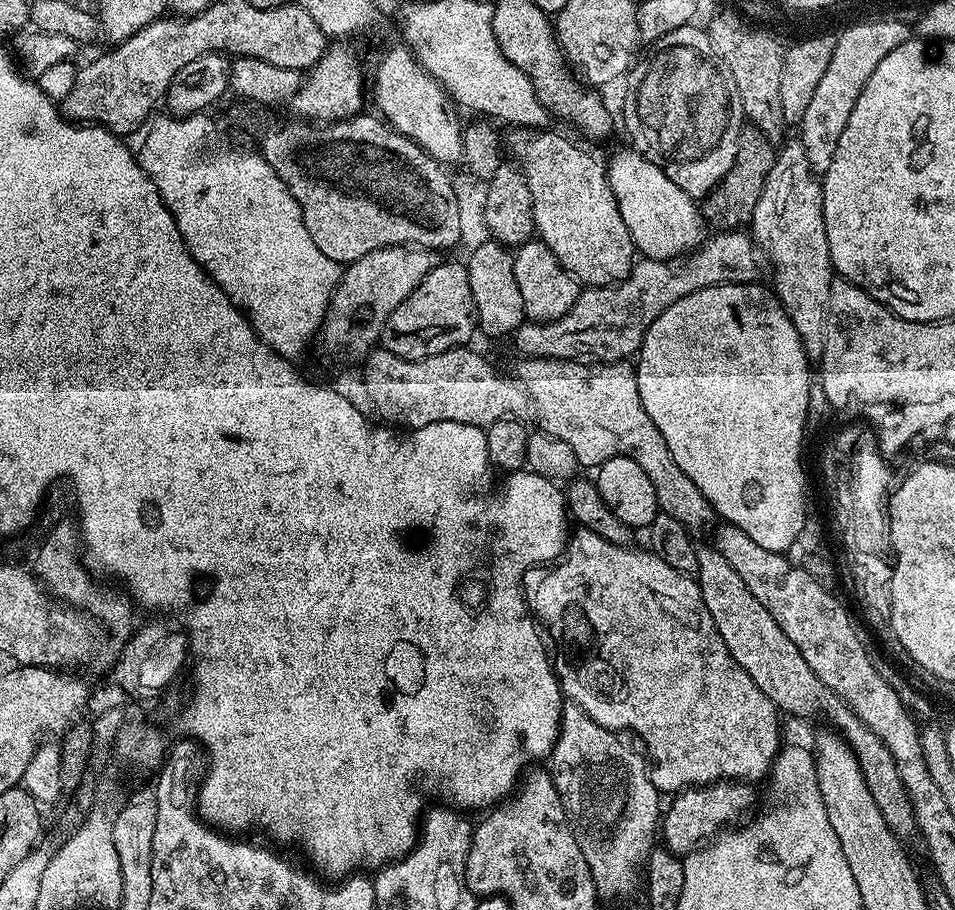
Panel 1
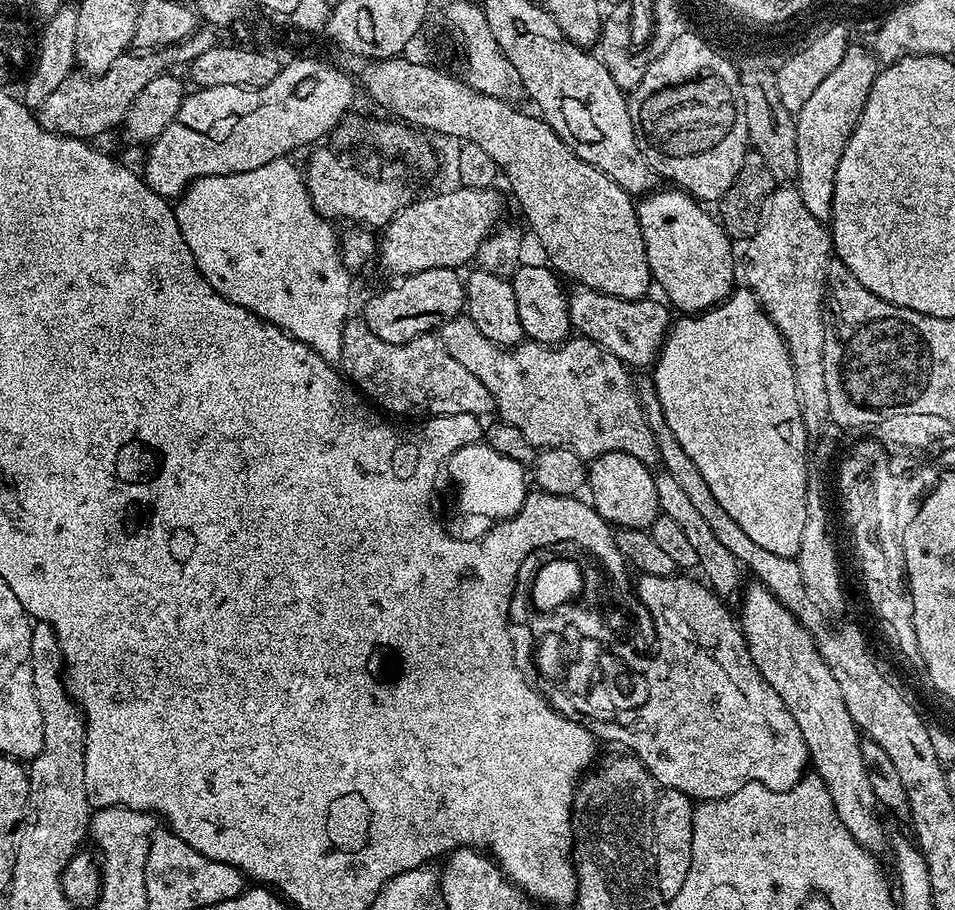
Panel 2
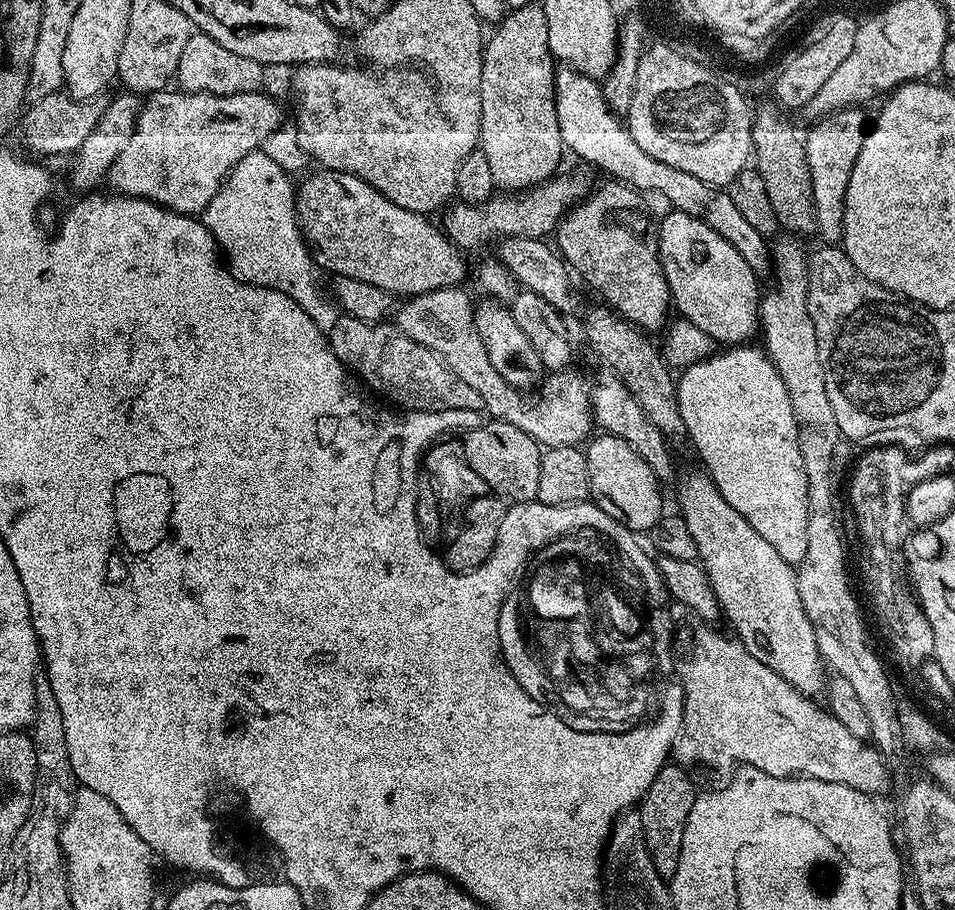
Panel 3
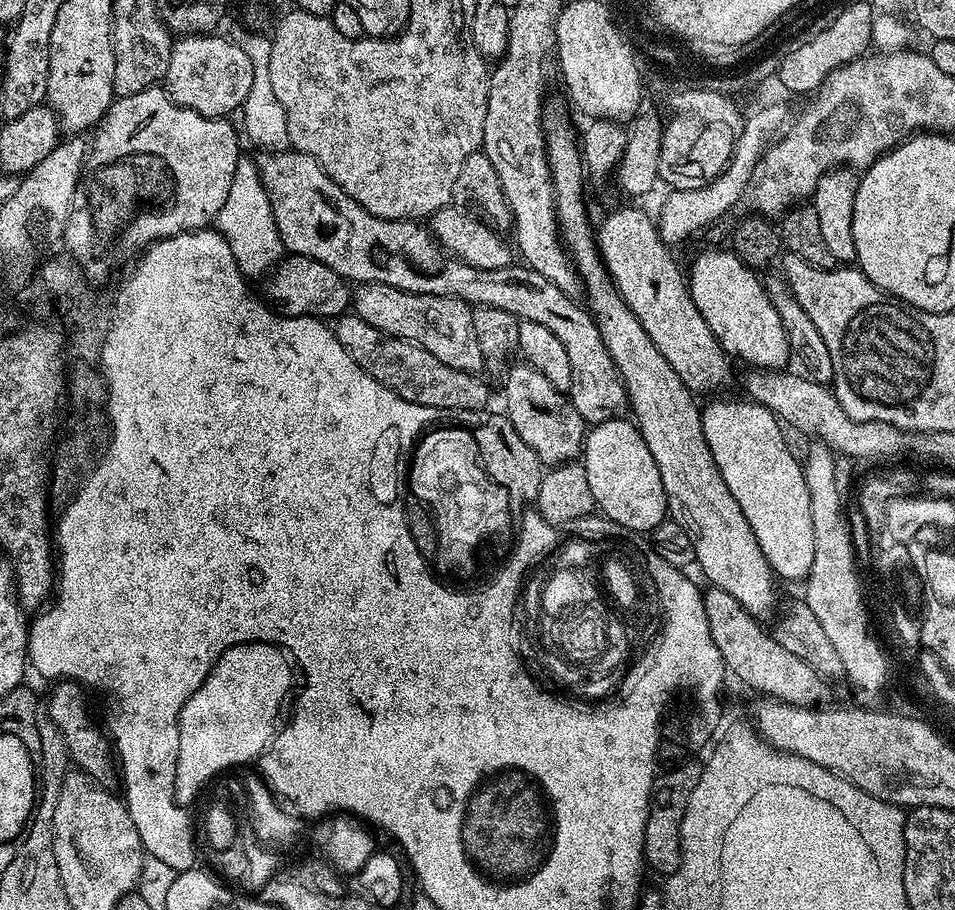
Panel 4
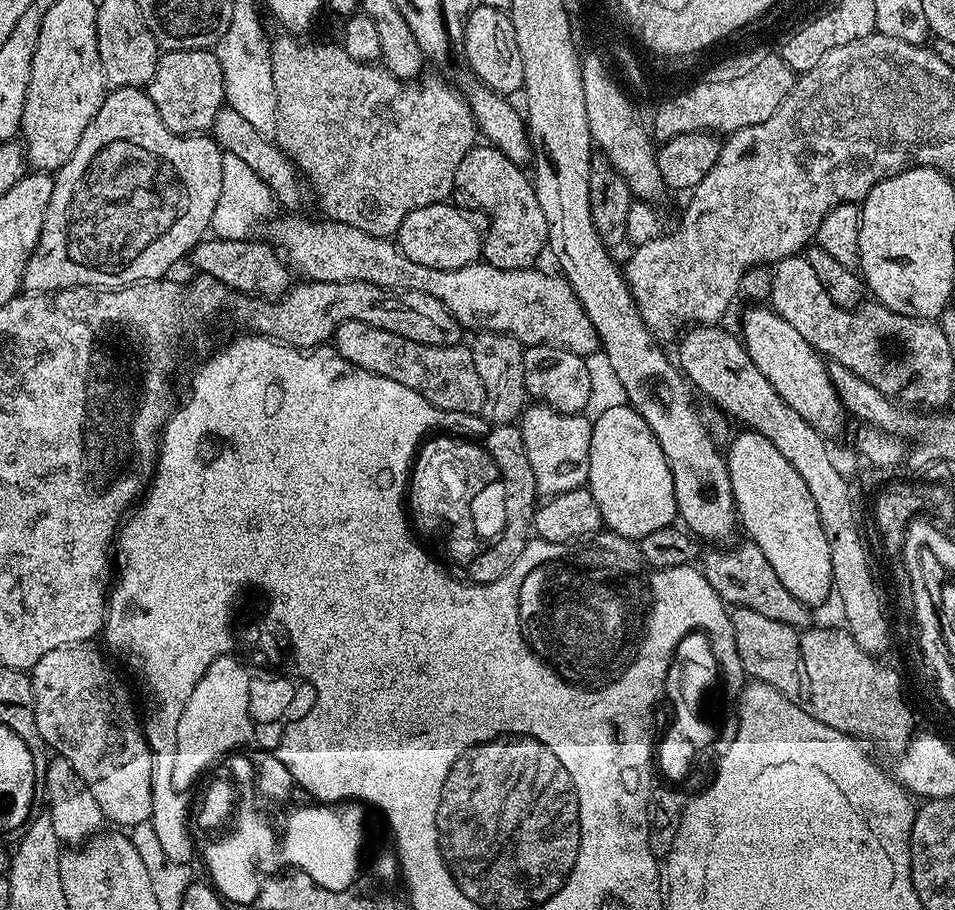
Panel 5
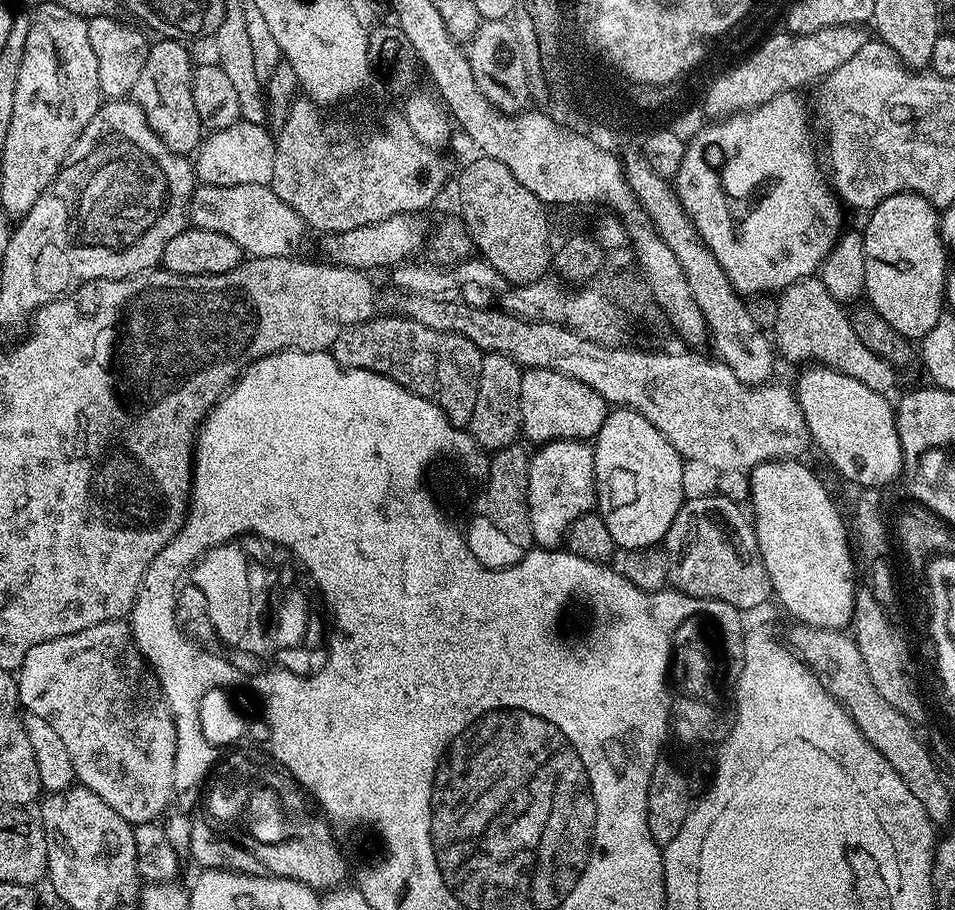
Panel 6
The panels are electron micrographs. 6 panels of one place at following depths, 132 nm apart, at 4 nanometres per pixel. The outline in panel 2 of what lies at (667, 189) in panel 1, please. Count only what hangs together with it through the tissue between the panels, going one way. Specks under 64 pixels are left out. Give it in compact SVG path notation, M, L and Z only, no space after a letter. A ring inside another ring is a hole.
M653 190L636 204L636 217L642 230L642 238L646 246L646 262L652 272L655 287L664 291L663 299L677 313L695 314L720 304L733 292L738 280L738 264L732 261L733 241L724 232L719 219L707 212L701 201L679 190L660 192Z

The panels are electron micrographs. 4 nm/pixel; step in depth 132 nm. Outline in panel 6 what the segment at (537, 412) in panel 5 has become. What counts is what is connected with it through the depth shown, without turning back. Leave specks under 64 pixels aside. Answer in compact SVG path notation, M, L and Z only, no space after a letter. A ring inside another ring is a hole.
M551 440L549 444L539 445L535 451L528 461L528 513L532 543L536 548L556 550L565 543L568 527L579 516L597 507L594 448L582 440Z

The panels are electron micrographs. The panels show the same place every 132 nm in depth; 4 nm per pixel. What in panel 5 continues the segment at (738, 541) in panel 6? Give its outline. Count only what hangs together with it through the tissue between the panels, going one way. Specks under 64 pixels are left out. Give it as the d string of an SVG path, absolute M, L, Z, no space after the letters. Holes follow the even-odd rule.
M751 542L740 544L736 552L727 552L727 547L720 546L717 552L708 552L704 556L702 571L704 577L714 586L714 590L724 599L724 603L738 608L749 608L766 618L772 618L774 622L789 624L792 628L801 629L809 623L809 605L803 604L774 574L774 566L766 562L766 554L758 550L758 546Z

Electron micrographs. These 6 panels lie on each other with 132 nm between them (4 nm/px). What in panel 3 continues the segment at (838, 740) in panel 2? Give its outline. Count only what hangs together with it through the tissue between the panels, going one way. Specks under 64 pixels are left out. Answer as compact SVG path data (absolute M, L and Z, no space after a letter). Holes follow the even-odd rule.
M688 472L679 477L678 487L675 489L676 496L680 499L680 508L678 514L686 522L687 528L690 529L691 536L694 537L694 546L696 547L696 555L699 563L704 569L704 573L708 575L708 581L712 584L714 594L720 603L720 610L723 619L732 623L731 631L746 646L746 650L754 658L758 658L758 662L762 662L766 666L770 666L770 670L774 670L774 674L778 674L782 678L786 678L786 682L790 682L790 686L794 686L803 696L813 698L819 697L826 688L826 665L824 659L820 657L820 652L816 648L816 635L814 634L814 626L810 626L810 618L806 618L806 610L802 606L802 598L798 598L798 582L796 581L797 569L786 562L786 558L782 558L782 554L778 554L778 550L774 550L774 546L770 546L770 542L766 542L766 538L762 538L762 534L758 534L758 530L754 530L754 526L750 526L750 522L746 522L746 518L742 518L742 514L738 514L738 510L734 510L734 506L730 506L730 502L726 502L726 498L722 498L722 494L718 490L718 486L712 480L711 476L700 472Z

